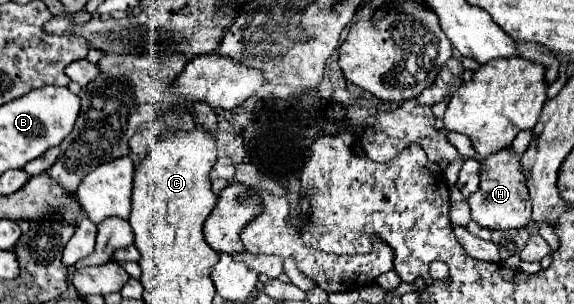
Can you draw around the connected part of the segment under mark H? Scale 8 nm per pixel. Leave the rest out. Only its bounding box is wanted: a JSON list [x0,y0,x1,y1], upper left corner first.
[468,148,532,230]

